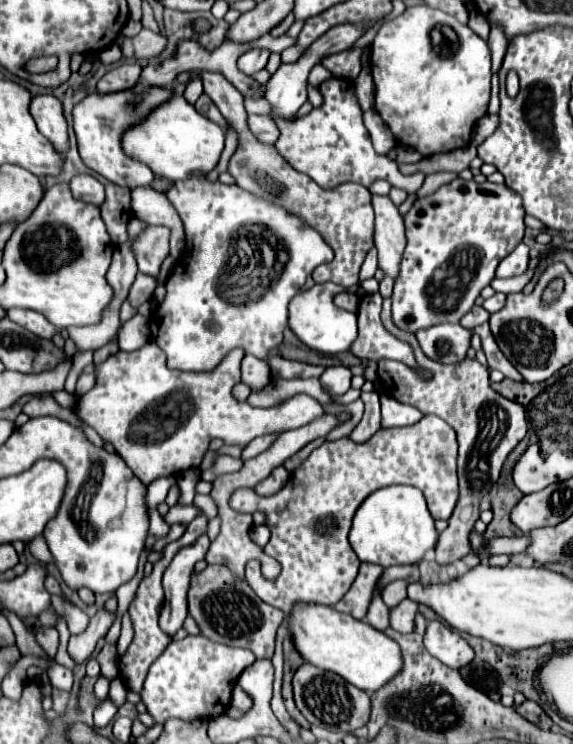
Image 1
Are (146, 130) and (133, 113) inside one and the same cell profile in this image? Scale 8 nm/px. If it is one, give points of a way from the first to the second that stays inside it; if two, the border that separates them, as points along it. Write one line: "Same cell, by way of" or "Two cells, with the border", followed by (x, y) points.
Two cells, with the border (156, 176), (147, 165), (134, 160), (123, 151), (121, 137), (127, 129), (144, 121), (145, 117), (155, 107), (168, 101), (173, 96)

